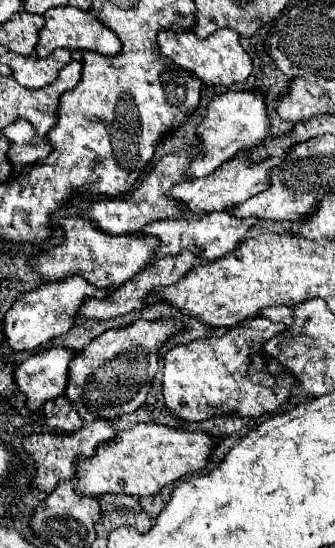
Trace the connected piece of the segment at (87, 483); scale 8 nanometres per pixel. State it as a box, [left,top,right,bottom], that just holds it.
[76,424,214,496]

